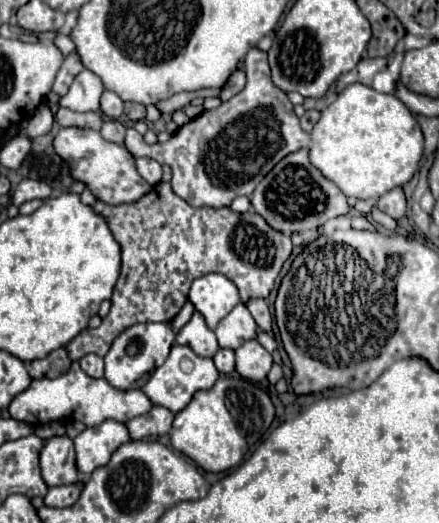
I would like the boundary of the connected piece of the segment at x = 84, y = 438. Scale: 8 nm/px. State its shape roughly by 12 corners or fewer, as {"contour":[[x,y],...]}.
{"contour":[[102,422],[74,438],[78,472],[106,466],[130,436],[122,422]]}

